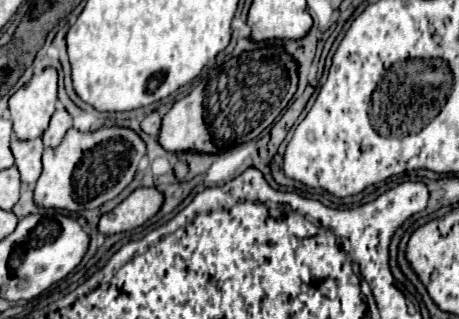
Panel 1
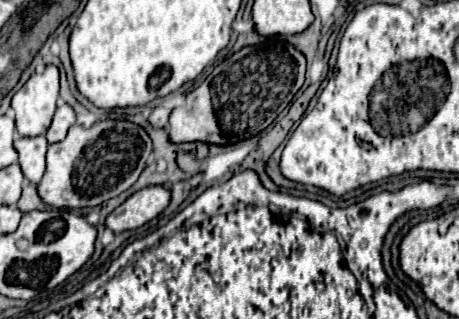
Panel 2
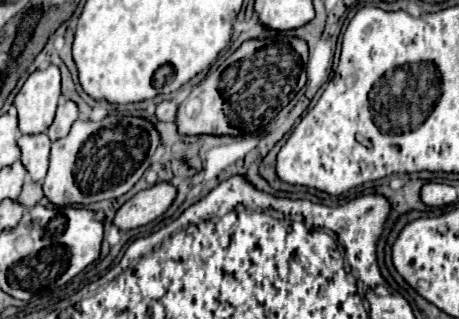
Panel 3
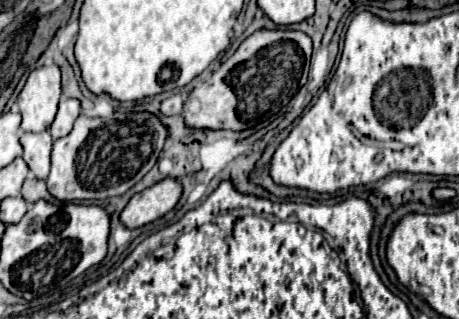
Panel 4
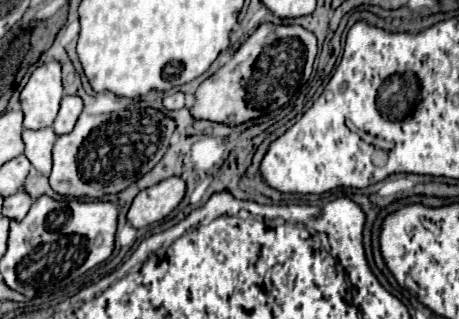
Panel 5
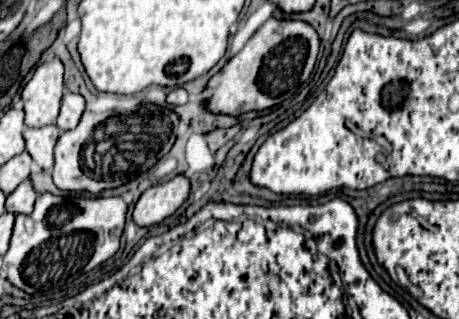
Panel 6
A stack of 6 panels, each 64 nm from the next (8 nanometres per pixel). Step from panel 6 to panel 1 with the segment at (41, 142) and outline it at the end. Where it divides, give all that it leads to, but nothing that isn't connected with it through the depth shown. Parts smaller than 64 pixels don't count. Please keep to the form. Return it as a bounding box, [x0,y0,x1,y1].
[10,138,44,188]

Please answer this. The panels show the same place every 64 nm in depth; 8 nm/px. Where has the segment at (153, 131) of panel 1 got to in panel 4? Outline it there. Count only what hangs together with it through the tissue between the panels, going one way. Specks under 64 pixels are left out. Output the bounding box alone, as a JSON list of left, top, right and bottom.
[160,94,184,114]

